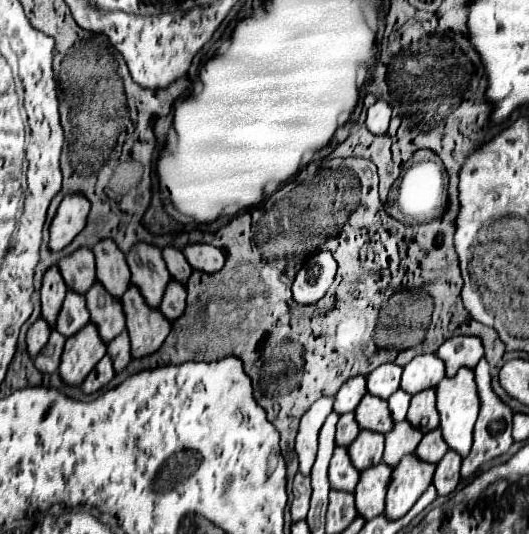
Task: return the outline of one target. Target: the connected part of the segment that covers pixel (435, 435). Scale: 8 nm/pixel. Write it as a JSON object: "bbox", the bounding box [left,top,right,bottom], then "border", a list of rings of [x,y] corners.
{"bbox":[415,428,449,464],"border":[[[435,428],[435,430],[431,430],[431,432],[427,432],[427,434],[423,436],[423,440],[419,442],[415,454],[417,454],[421,460],[425,460],[425,462],[437,464],[437,462],[445,456],[447,450],[449,450],[449,446],[447,446],[447,442],[443,440],[441,430]]]}

